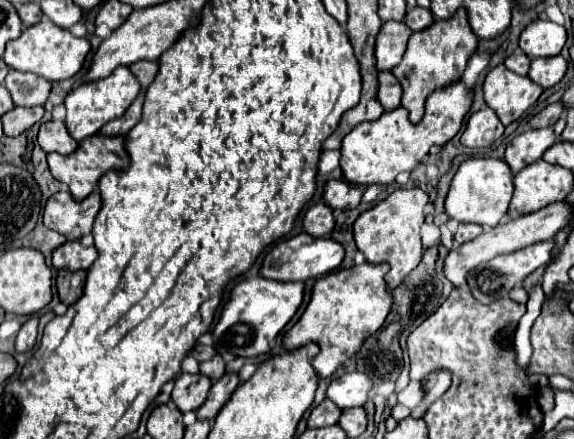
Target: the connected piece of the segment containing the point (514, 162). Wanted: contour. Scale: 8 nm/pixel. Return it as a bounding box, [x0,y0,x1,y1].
[506,127,556,173]

